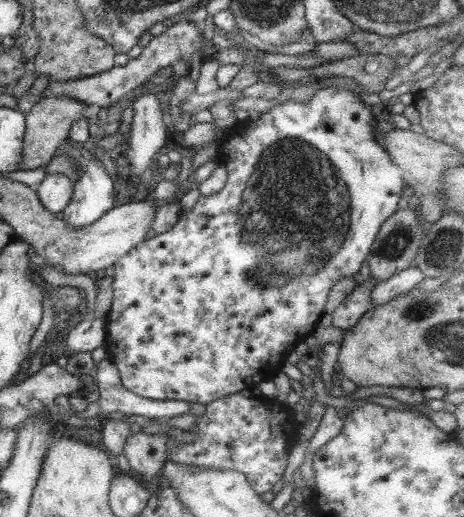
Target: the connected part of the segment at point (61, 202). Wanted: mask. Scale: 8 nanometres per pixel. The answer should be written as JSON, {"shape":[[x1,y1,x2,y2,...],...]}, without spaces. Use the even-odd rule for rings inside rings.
{"shape":[[45,174,35,192,42,207,54,214,62,211,72,198,72,186,74,182,66,175]]}

